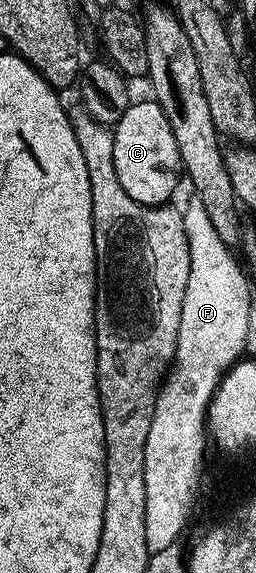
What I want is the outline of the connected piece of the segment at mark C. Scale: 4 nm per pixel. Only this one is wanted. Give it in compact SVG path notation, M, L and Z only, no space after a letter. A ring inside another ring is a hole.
M146 98L146 100L141 100L138 102L130 103L129 109L123 114L123 118L119 118L119 122L112 129L112 134L114 136L114 160L115 160L115 172L119 178L119 186L123 186L123 190L128 194L128 196L135 202L140 204L147 204L150 206L161 206L173 196L173 191L177 188L177 172L179 176L179 169L181 168L181 159L179 158L179 150L175 146L175 134L171 134L171 122L167 122L167 114L163 114L163 110L158 106L157 101L152 98Z

